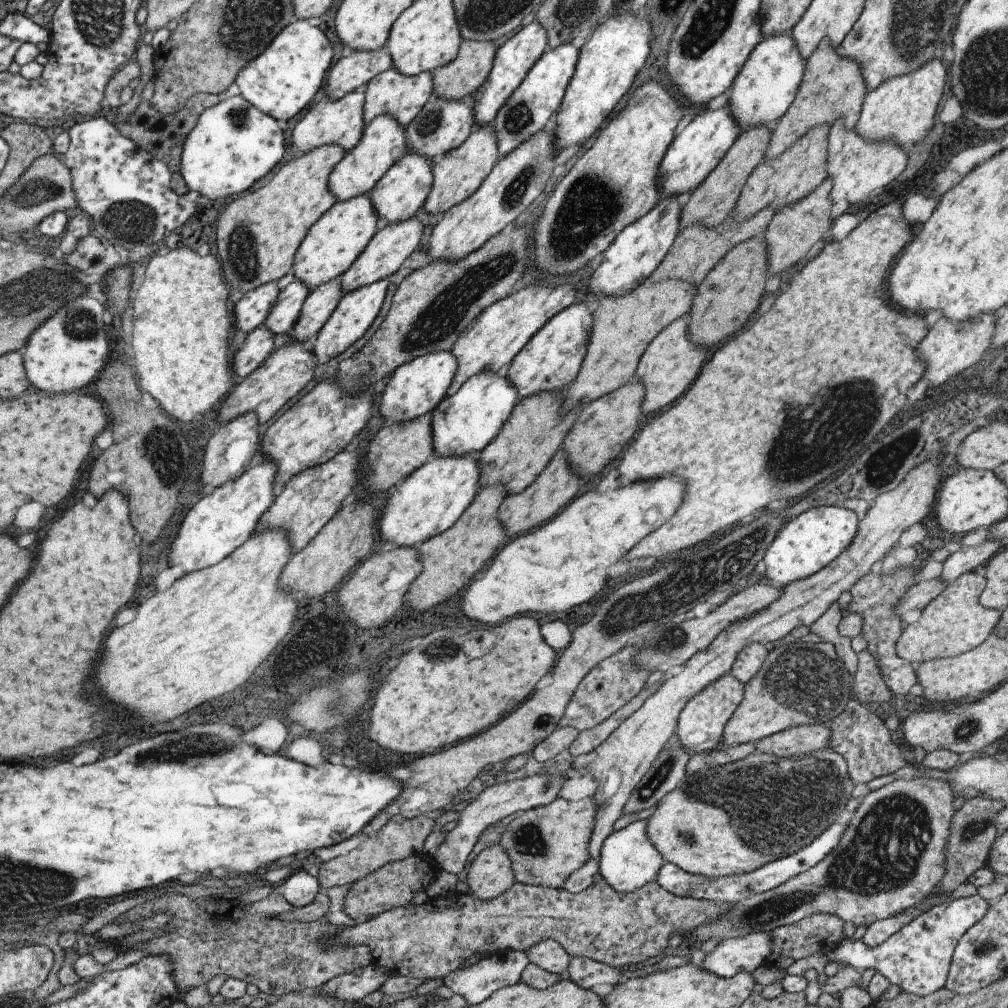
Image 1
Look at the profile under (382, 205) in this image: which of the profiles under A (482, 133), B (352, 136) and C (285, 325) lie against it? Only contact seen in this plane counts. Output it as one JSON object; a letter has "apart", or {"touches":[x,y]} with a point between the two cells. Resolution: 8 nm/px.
{"A":{"touches":[429,186]},"B":"apart","C":"apart"}

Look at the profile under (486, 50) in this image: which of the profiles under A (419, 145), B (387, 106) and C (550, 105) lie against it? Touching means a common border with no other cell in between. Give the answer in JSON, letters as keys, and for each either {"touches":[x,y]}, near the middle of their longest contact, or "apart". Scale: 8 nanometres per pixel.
{"A":{"touches":[450,100]},"B":{"touches":[431,83]},"C":"apart"}

